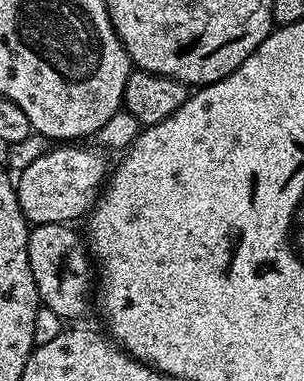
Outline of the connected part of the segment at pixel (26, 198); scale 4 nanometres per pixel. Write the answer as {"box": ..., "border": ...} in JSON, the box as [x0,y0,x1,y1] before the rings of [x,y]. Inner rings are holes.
{"box":[17,144,109,224],"border":[[[59,144],[48,149],[33,164],[18,171],[17,189],[21,212],[28,223],[41,224],[71,224],[74,218],[82,219],[95,204],[108,177],[109,162],[98,149],[86,150],[83,144]]]}

